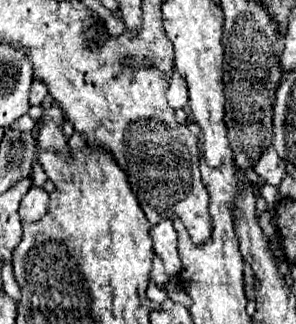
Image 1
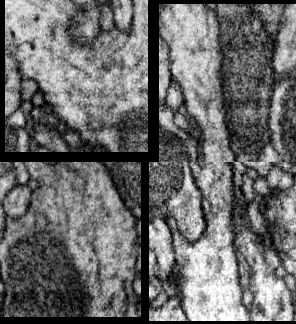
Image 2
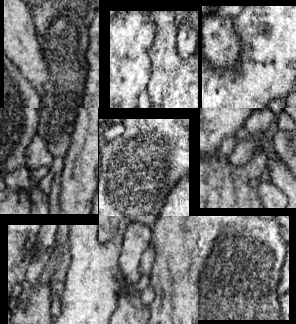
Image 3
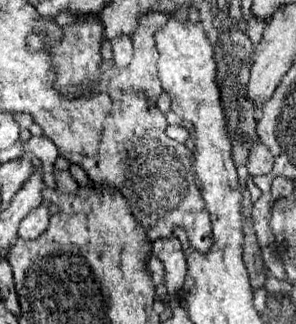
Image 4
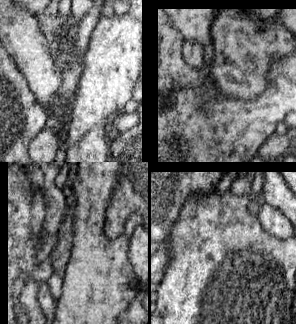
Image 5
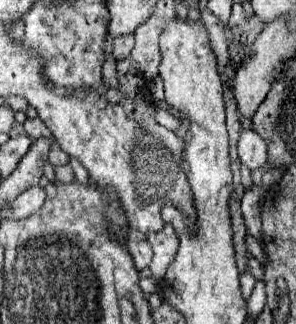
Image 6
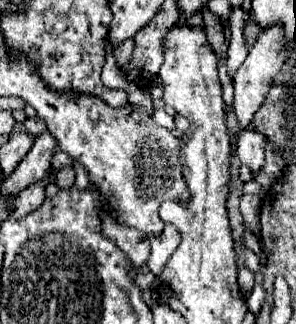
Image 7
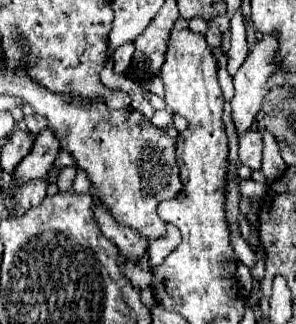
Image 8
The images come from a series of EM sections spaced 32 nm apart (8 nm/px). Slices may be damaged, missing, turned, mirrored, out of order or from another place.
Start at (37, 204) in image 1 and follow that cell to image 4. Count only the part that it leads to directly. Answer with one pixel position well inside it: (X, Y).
(36, 223)

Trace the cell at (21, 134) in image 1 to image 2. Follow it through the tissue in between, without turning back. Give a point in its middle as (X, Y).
(11, 146)

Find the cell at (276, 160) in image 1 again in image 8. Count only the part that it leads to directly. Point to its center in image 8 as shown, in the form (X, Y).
(251, 145)

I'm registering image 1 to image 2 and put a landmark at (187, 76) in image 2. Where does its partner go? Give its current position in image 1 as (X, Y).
(190, 74)

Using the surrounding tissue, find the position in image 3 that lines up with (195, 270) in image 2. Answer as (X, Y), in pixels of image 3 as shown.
(100, 273)

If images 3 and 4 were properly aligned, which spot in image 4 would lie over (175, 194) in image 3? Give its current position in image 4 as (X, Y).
(118, 198)

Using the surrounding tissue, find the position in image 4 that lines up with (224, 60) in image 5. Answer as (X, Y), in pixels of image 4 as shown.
(92, 62)

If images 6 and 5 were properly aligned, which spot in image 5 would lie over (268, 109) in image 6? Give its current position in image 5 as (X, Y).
(29, 105)

